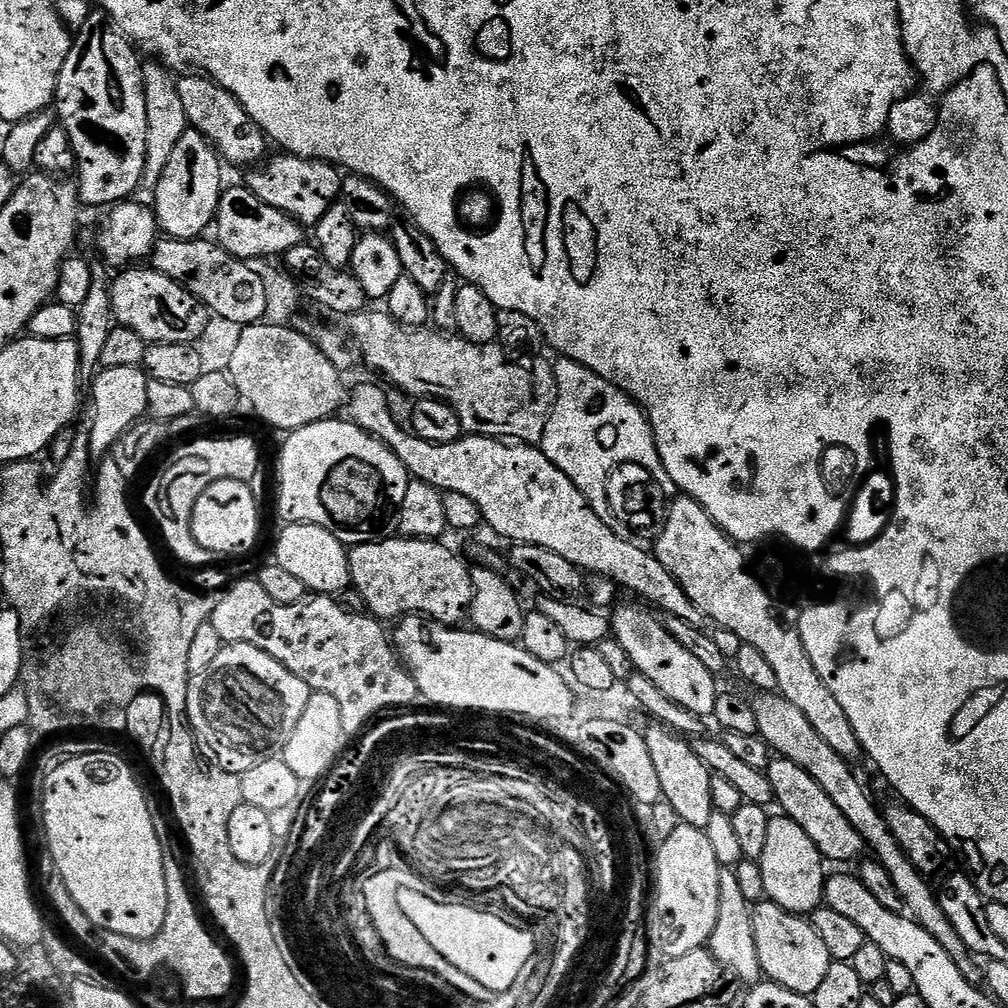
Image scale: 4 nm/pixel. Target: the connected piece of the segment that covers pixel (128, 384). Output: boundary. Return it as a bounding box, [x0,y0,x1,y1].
[86,366,149,458]

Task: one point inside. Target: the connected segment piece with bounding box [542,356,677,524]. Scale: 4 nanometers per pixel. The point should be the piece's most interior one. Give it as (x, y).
(594, 427)

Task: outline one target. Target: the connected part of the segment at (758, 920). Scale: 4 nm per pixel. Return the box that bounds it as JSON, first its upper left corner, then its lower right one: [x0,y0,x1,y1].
[752,898,834,998]

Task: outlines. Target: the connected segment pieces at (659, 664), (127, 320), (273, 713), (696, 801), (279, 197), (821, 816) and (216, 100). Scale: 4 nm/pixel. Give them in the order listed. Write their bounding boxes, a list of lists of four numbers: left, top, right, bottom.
[[610,604,718,714],[112,266,210,344],[186,644,312,774],[644,726,712,828],[246,154,341,226],[766,755,865,861],[176,74,270,169]]

